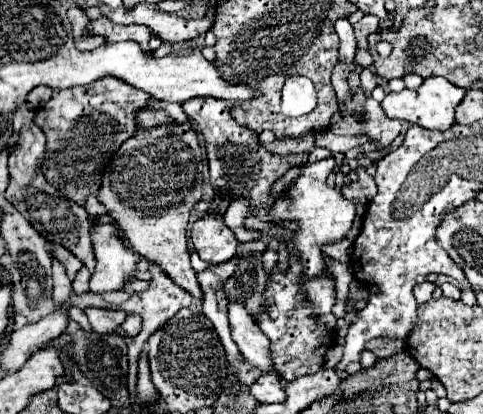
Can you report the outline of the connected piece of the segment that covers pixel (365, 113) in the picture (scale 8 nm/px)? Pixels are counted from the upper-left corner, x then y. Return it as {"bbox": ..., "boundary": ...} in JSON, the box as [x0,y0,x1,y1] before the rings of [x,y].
{"bbox":[332,88,402,150],"boundary":[[[356,88],[350,94],[350,100],[344,102],[342,120],[332,126],[332,132],[368,136],[372,142],[376,142],[376,150],[384,150],[402,132],[402,122],[388,118],[380,102],[366,96],[362,88]]]}

